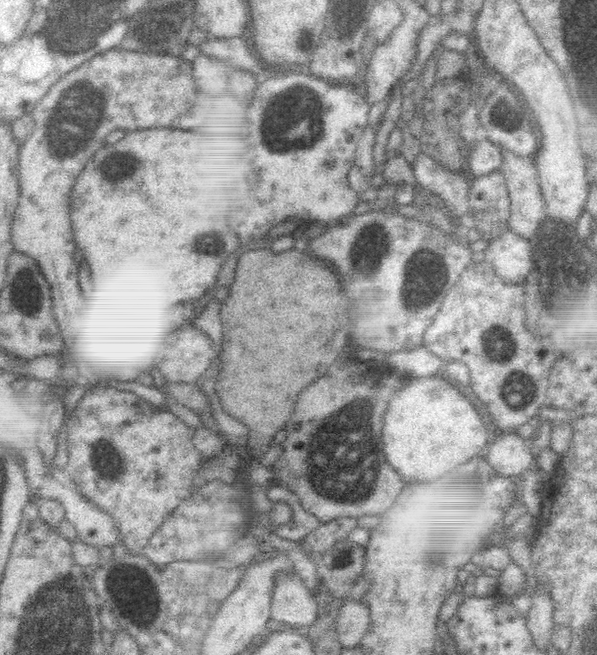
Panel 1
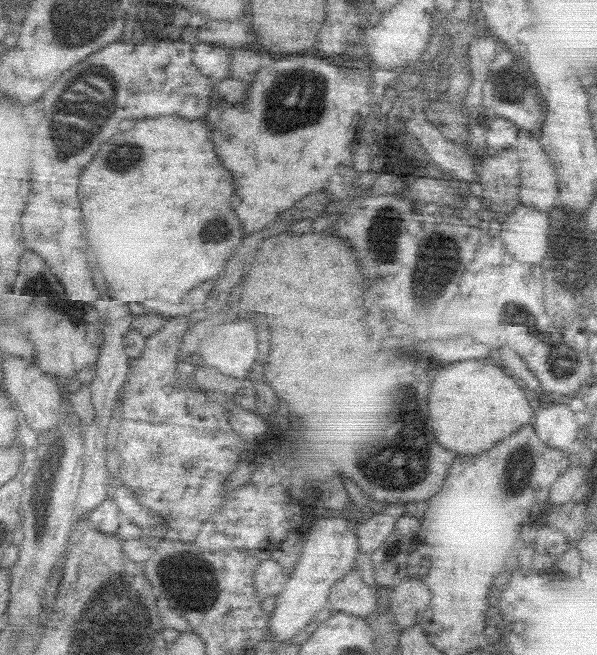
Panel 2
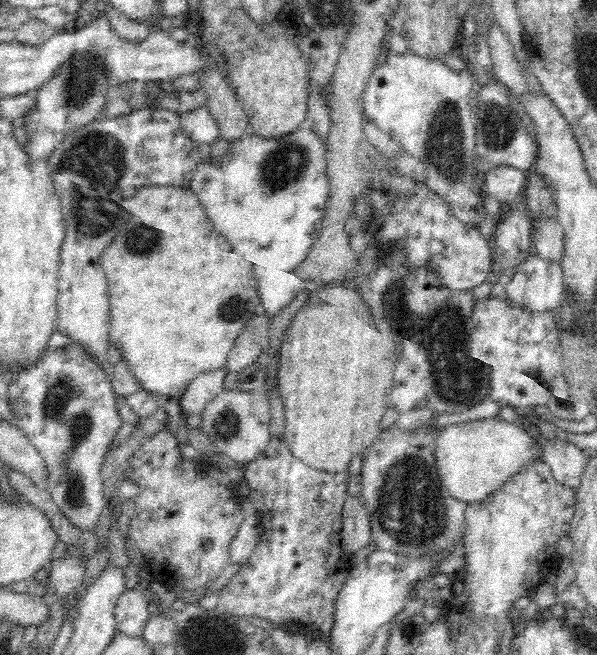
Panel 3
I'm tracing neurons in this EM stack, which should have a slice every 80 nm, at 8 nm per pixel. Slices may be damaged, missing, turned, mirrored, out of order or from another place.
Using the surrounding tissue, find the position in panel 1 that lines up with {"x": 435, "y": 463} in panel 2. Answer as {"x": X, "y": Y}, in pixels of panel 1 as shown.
{"x": 385, "y": 479}

